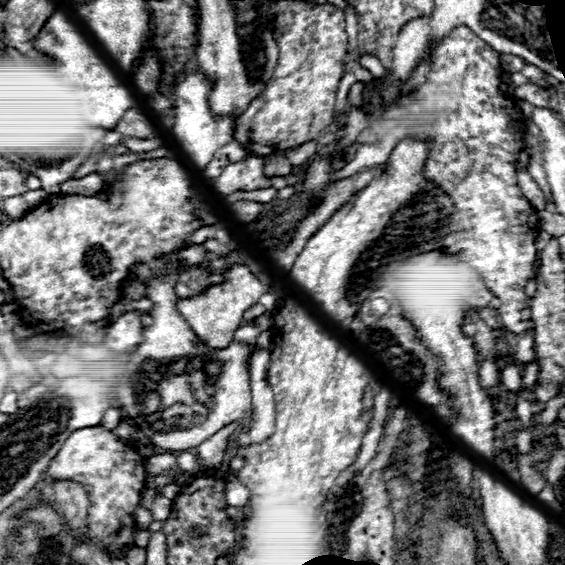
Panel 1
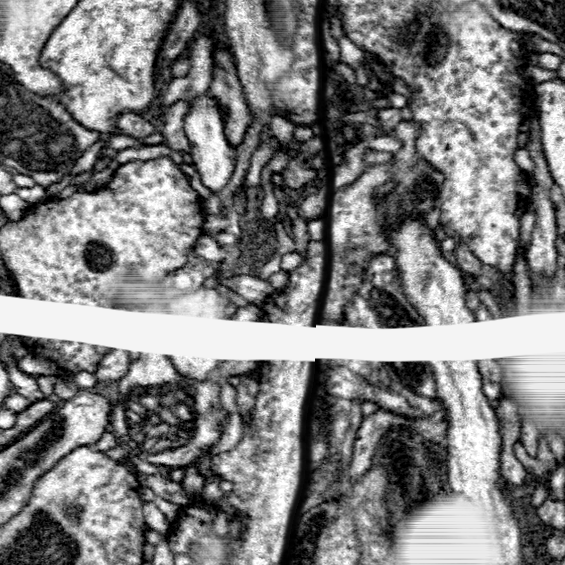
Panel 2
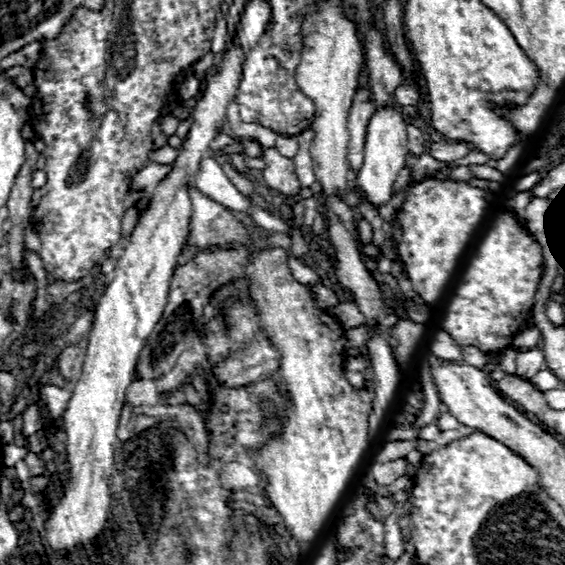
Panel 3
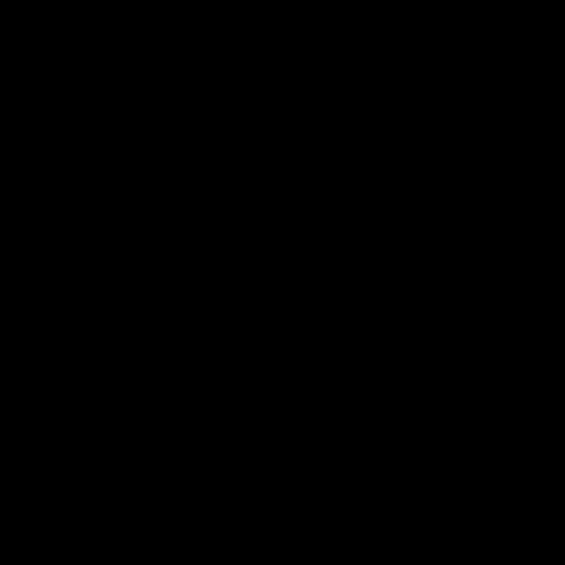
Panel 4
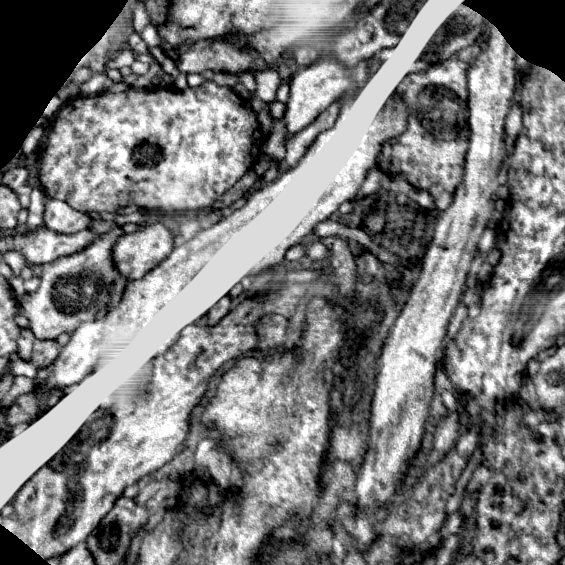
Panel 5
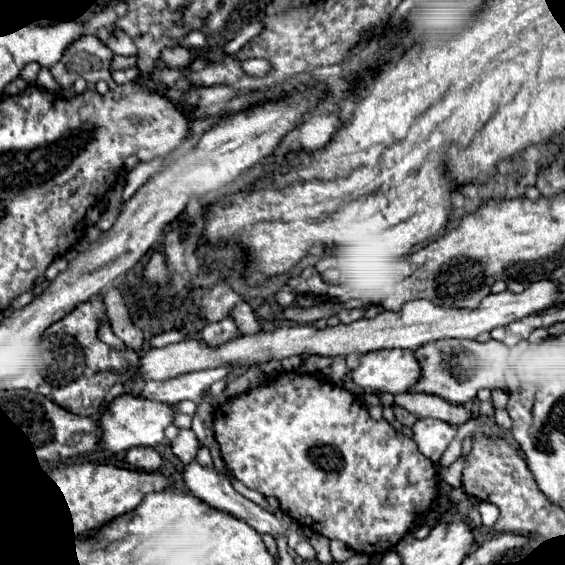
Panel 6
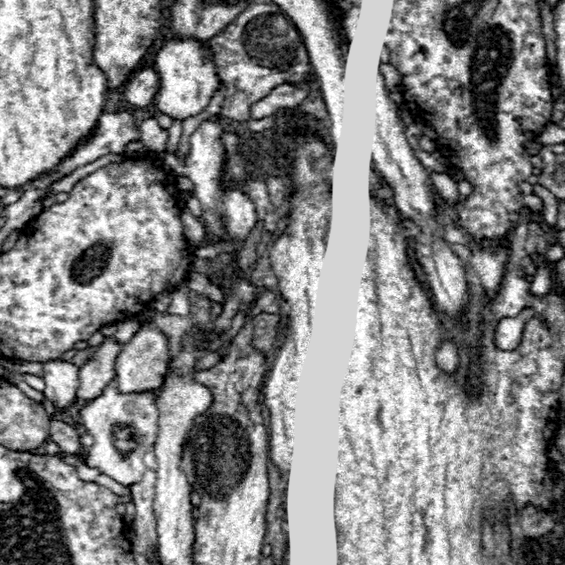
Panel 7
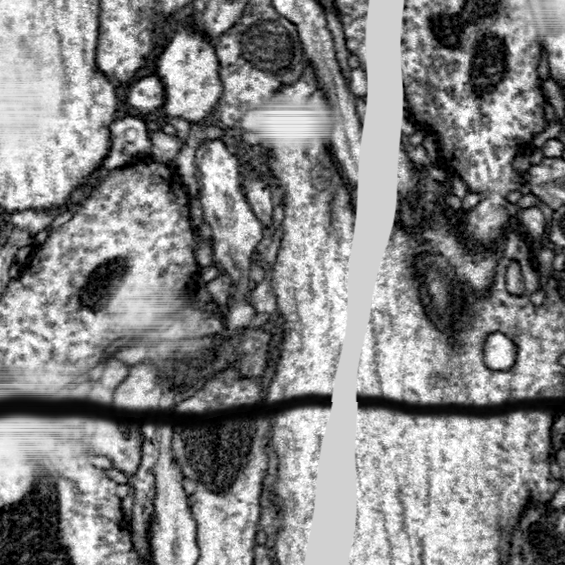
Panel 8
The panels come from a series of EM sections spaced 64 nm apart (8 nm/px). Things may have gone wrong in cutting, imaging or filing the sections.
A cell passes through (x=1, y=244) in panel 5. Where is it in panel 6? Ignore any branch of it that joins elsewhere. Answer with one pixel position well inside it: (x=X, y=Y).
(x=423, y=405)

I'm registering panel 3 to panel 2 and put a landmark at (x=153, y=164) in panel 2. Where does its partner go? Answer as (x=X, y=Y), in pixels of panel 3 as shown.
(x=441, y=190)

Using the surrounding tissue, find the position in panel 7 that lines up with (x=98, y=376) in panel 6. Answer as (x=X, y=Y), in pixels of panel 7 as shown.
(x=242, y=74)

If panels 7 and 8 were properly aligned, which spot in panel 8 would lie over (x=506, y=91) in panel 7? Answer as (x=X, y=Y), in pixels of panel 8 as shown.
(x=501, y=104)

